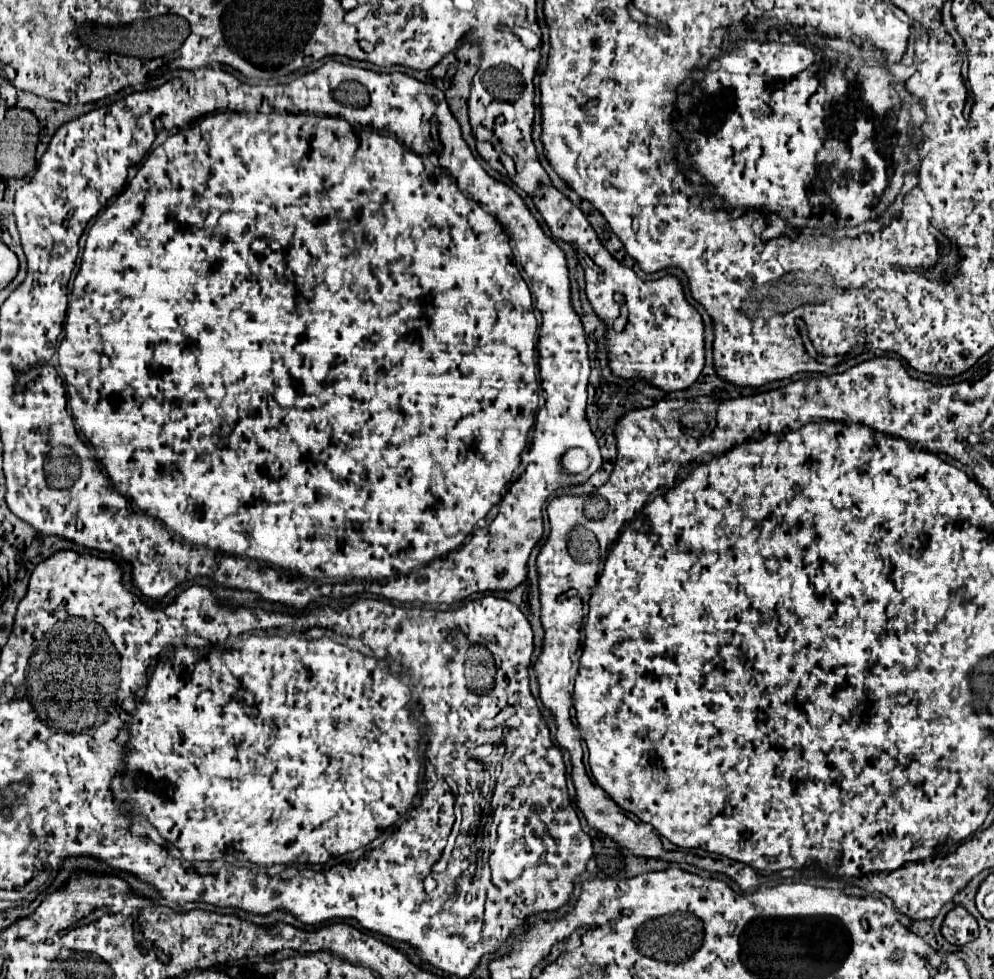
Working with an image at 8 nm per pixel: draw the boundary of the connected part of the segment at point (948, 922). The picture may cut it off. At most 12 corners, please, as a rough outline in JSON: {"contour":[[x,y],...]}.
{"contour":[[962,906],[952,908],[942,924],[950,944],[978,938],[976,918]]}

